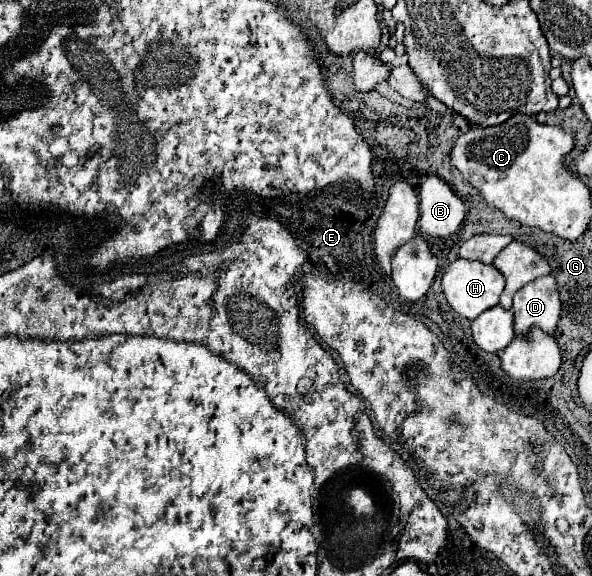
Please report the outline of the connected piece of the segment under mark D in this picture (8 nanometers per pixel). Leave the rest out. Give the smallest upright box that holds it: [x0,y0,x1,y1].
[512,276,560,336]

